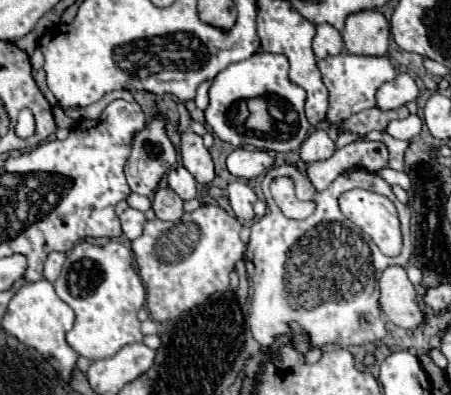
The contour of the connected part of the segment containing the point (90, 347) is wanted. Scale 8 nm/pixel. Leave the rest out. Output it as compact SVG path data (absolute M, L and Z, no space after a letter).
M87 241L75 245L65 259L63 271L55 281L57 295L75 311L75 325L67 333L67 343L89 361L109 359L119 353L129 343L139 343L143 339L141 321L137 319L137 311L145 303L145 287L137 273L137 265L133 259L133 251L117 241L109 241L107 245L91 245Z

